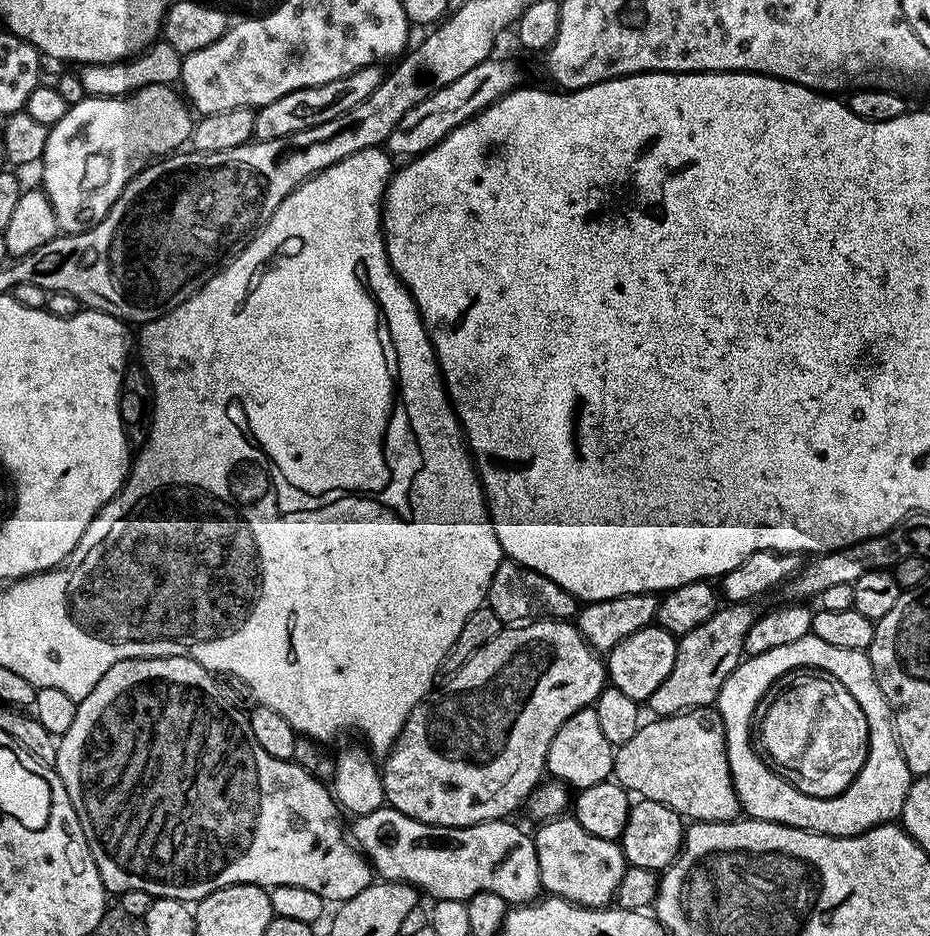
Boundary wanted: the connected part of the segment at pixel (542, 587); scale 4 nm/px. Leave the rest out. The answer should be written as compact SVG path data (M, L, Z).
M505 558L498 566L498 574L490 582L486 601L487 607L498 614L501 625L515 626L530 620L566 620L571 621L578 612L578 601L571 596L558 582L550 582L533 568L523 568L520 564Z

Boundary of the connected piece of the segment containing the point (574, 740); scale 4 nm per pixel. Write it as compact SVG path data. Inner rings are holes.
M595 707L583 708L570 714L570 718L558 726L558 734L554 734L554 742L550 742L550 750L546 754L546 772L553 781L579 790L609 779L613 775L613 759L614 745L606 742L602 735Z

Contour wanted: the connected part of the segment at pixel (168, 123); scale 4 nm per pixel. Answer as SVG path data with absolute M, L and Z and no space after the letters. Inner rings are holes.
M151 84L130 96L85 96L82 102L69 104L66 114L62 114L62 118L58 118L58 122L49 127L39 171L44 179L42 190L50 198L50 206L54 206L54 218L61 233L85 232L102 222L110 206L114 206L122 190L136 177L137 172L141 172L157 158L167 157L189 143L194 116L185 97L179 91L172 91L176 90L167 84Z

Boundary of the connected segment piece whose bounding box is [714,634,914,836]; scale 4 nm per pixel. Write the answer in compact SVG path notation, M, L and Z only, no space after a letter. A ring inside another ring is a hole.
M810 634L806 638L798 638L798 642L766 650L766 654L745 656L730 674L730 678L722 682L714 707L724 723L724 744L728 747L730 774L745 817L785 824L827 836L857 836L880 824L893 823L899 817L914 777L906 766L896 737L892 707L886 702L886 694L882 694L882 686L878 686L867 652L842 650ZM795 668L816 668L812 670L819 670L842 682L842 686L846 686L846 690L854 694L854 702L862 706L862 714L866 714L868 757L850 787L836 796L818 798L802 794L802 790L798 790L791 779L774 770L754 743L754 721L757 719L758 709L765 703L764 695L787 672L792 672Z

